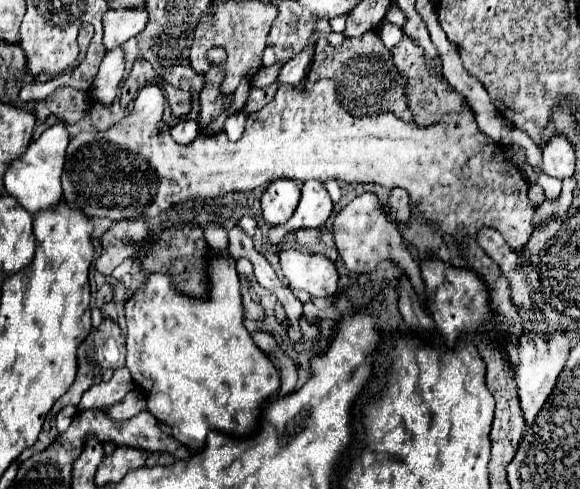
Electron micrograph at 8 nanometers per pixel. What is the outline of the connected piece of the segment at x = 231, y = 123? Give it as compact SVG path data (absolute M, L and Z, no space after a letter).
M239 111L239 113L233 113L227 117L223 131L227 133L227 137L231 141L237 141L243 135L243 127L245 127L245 113Z

